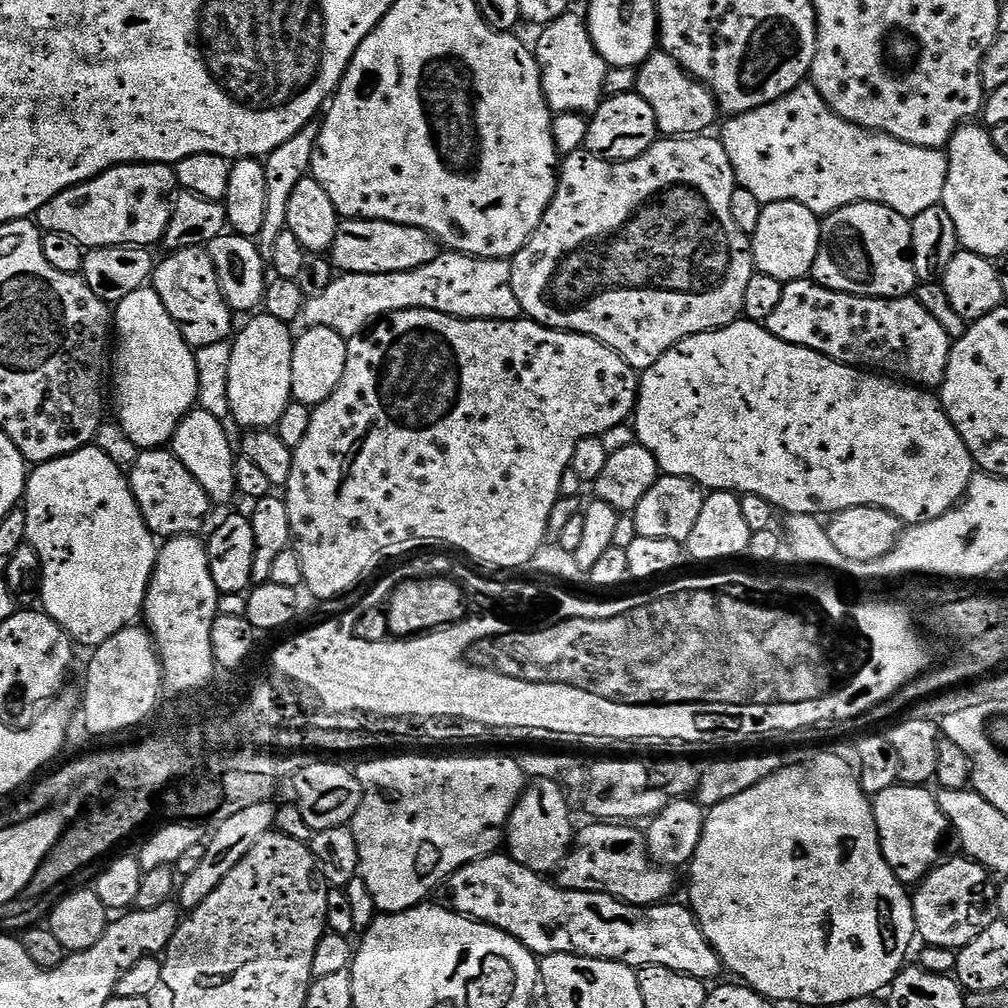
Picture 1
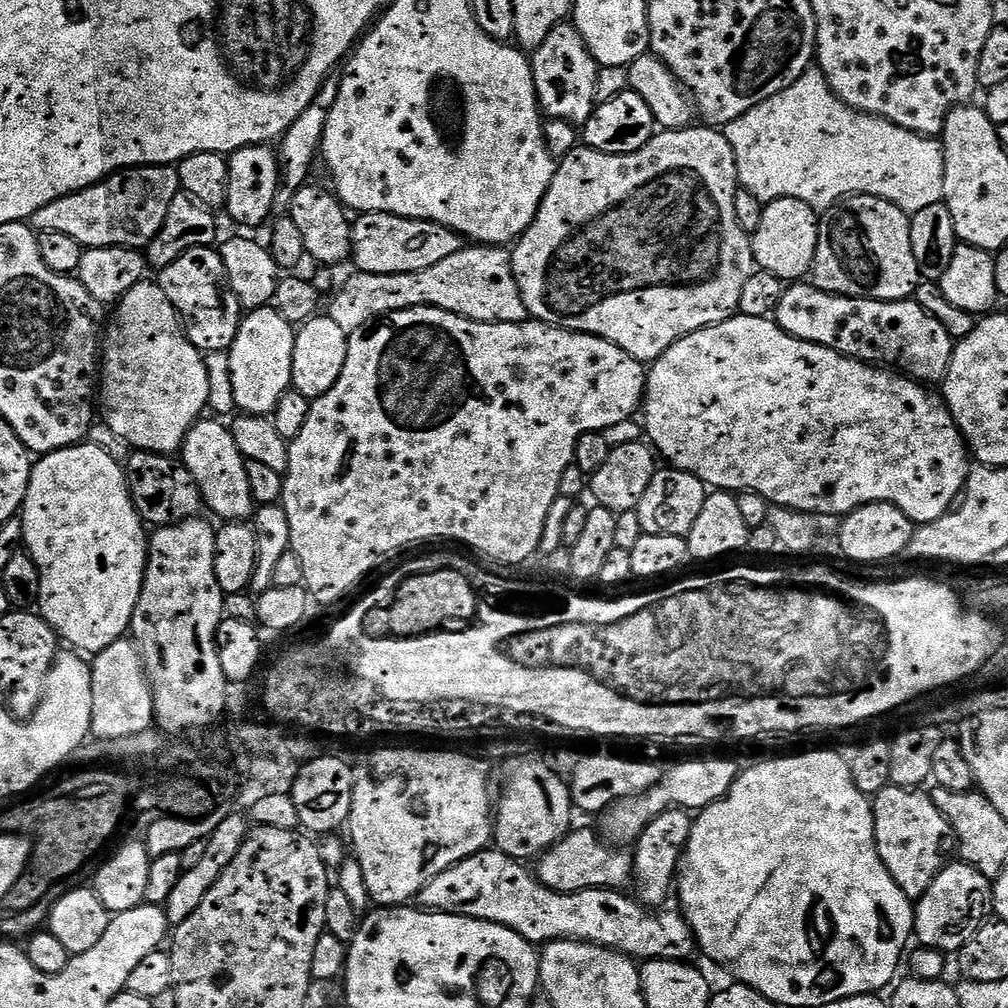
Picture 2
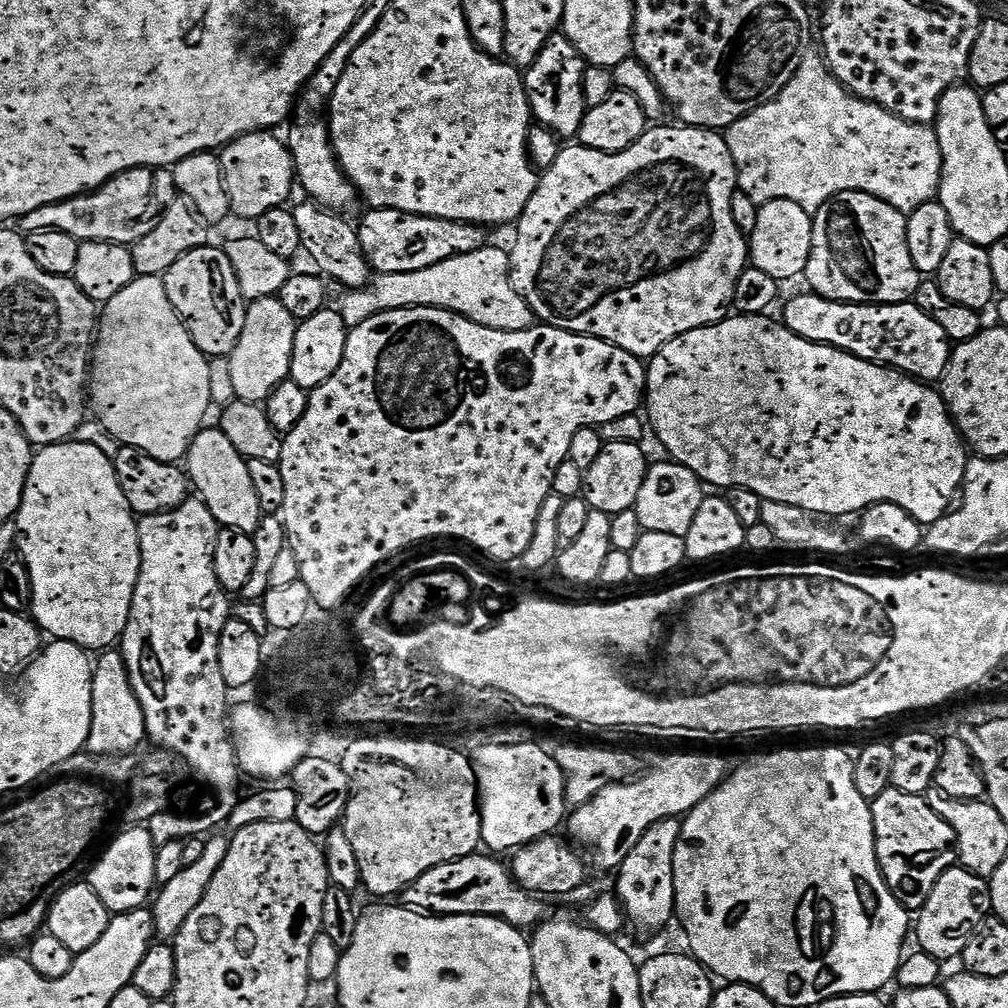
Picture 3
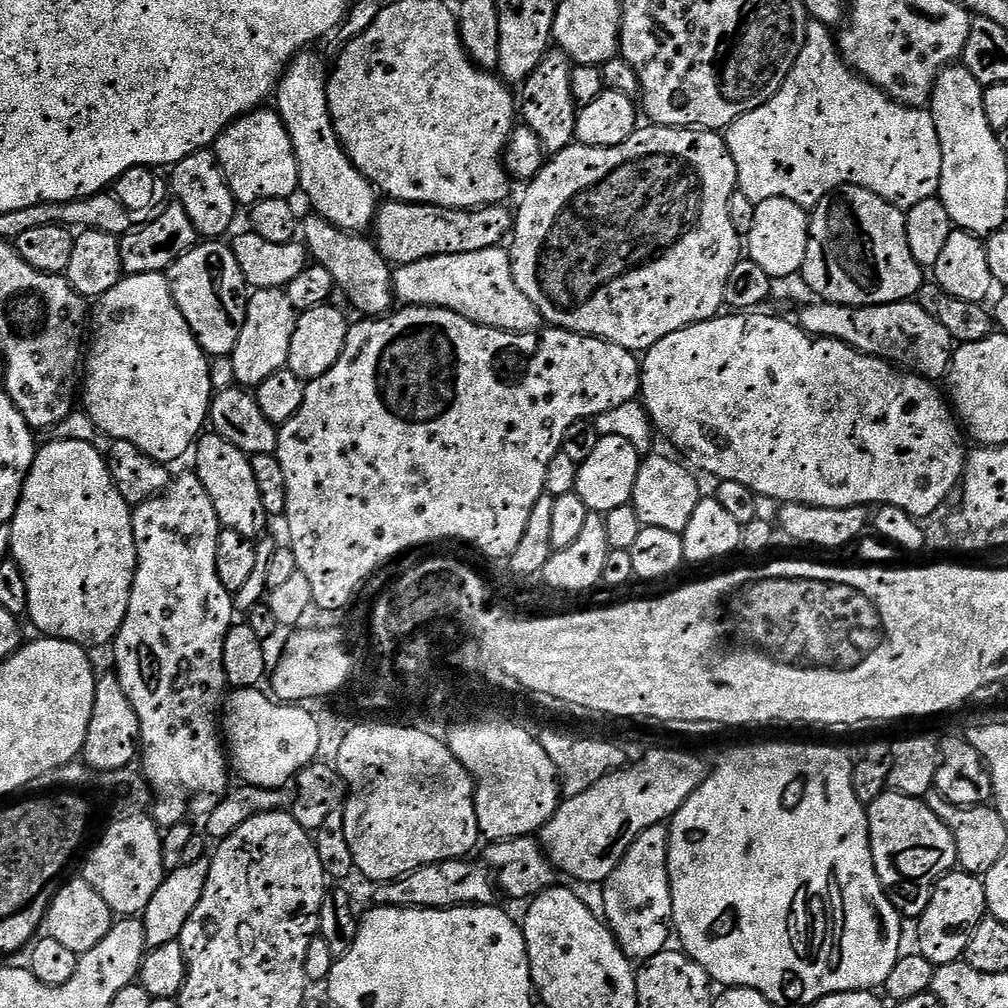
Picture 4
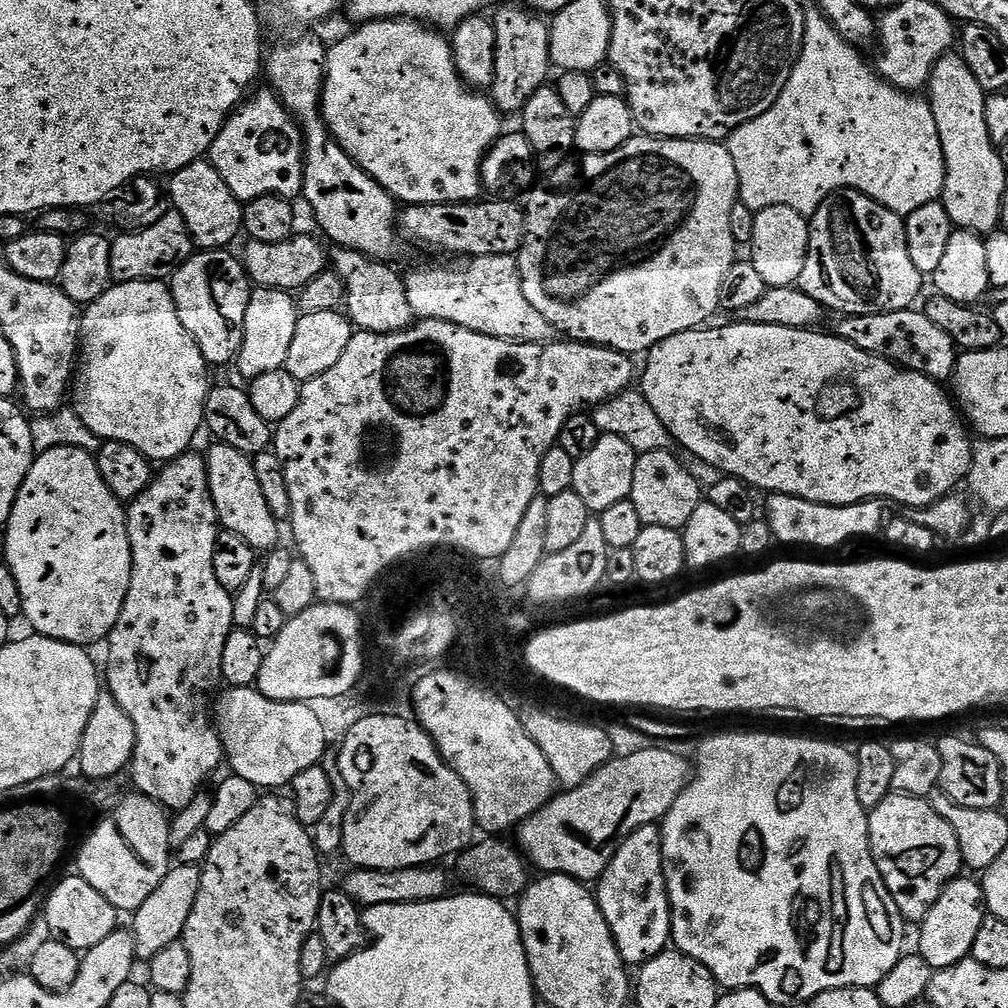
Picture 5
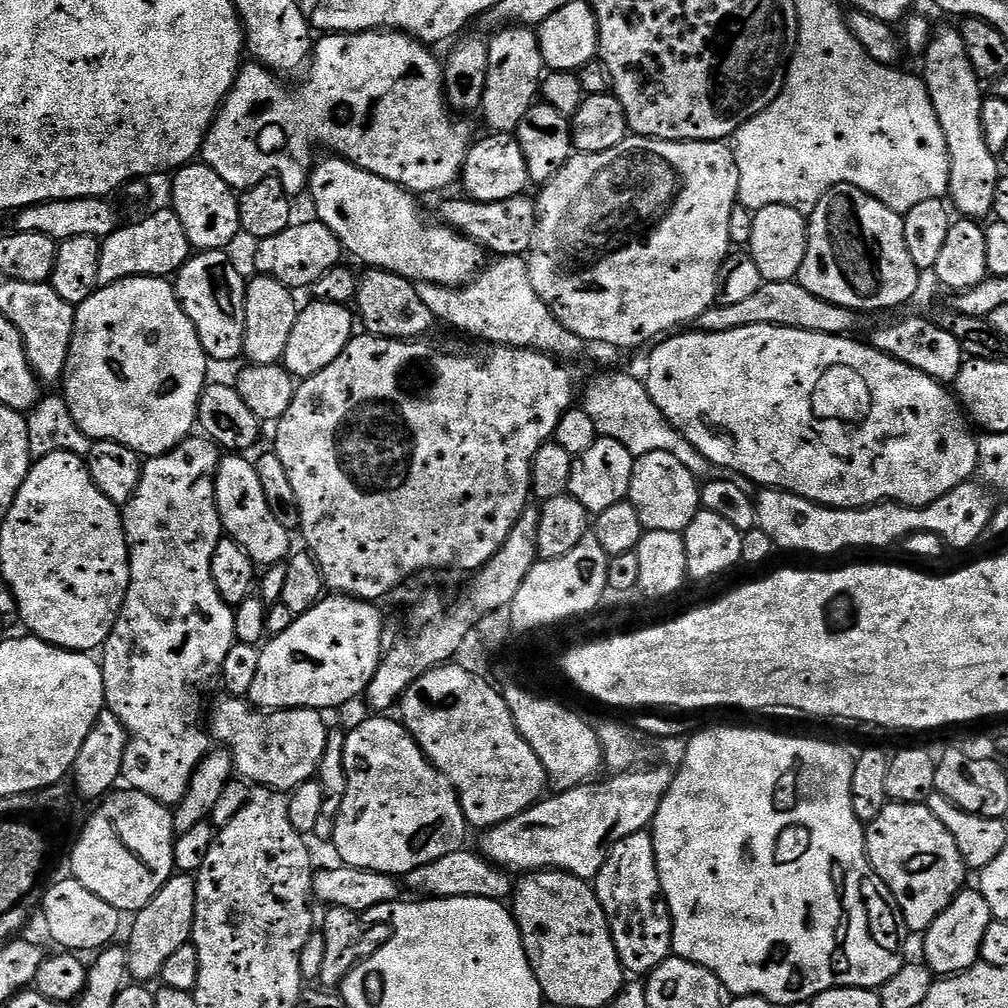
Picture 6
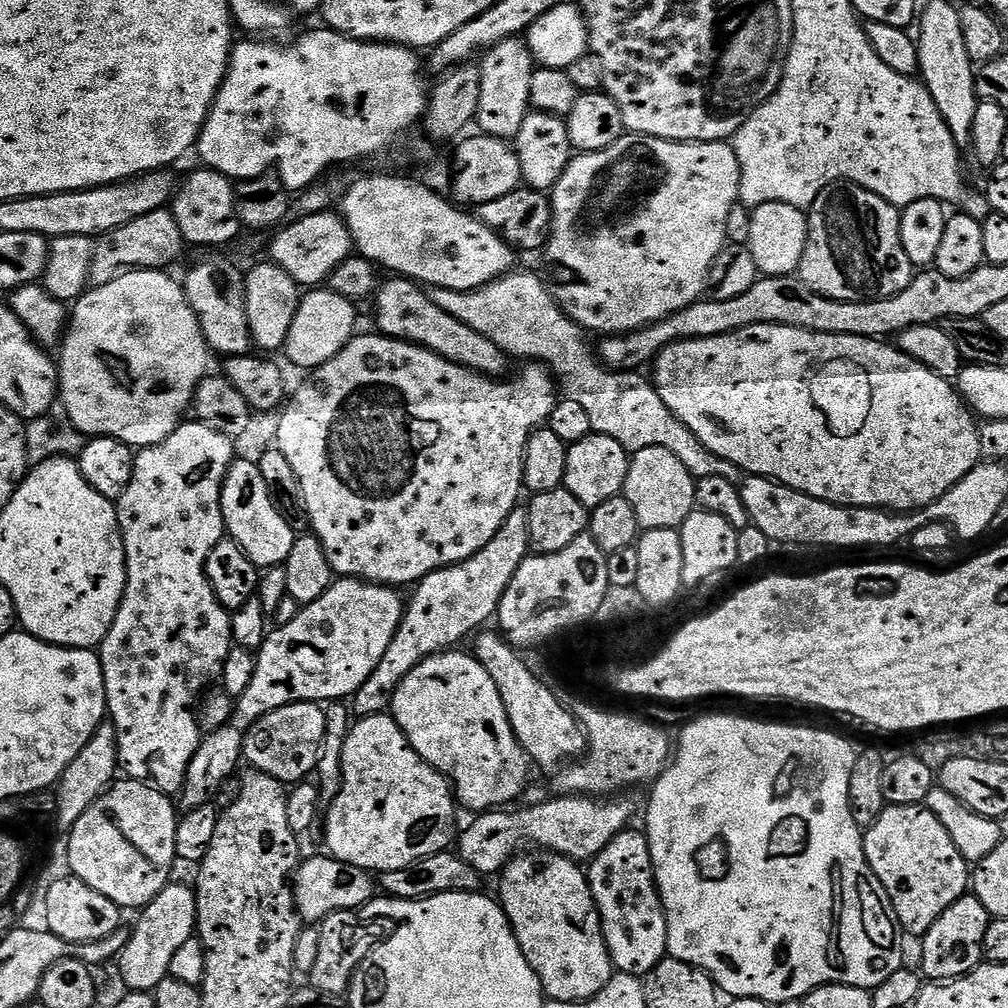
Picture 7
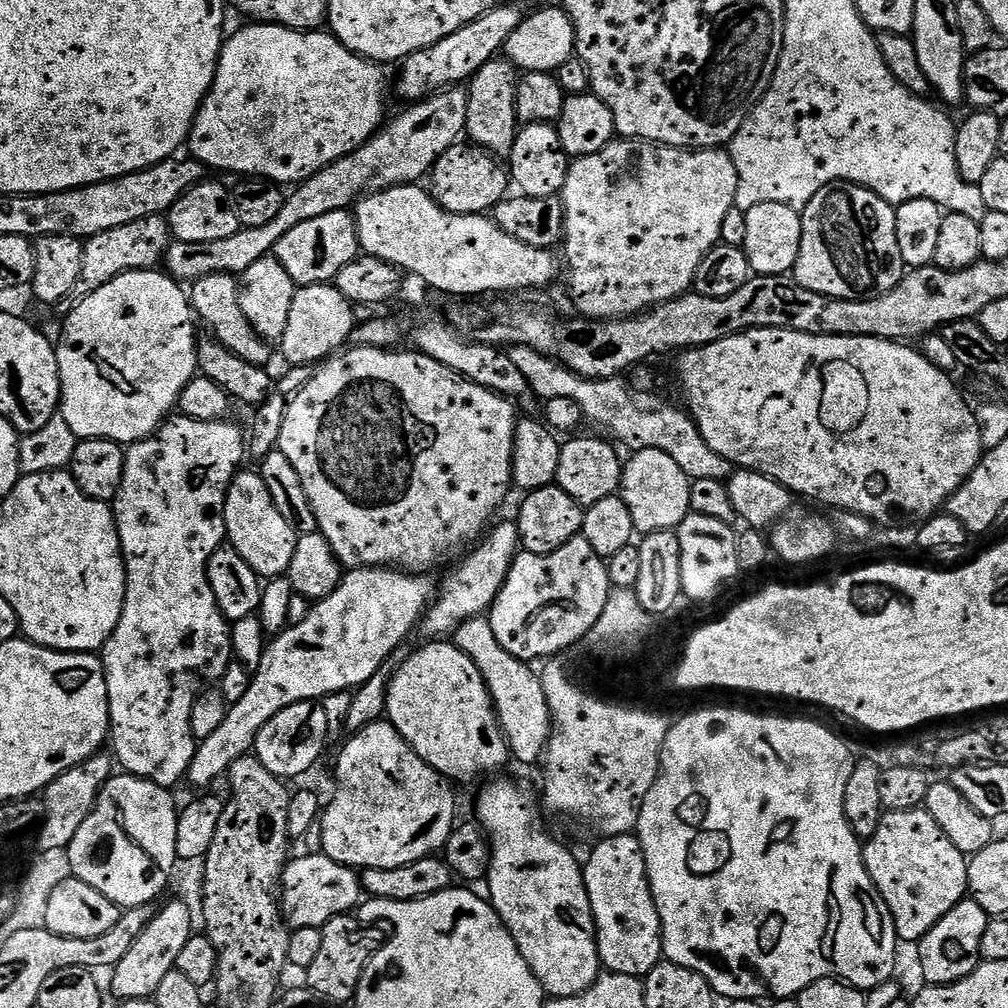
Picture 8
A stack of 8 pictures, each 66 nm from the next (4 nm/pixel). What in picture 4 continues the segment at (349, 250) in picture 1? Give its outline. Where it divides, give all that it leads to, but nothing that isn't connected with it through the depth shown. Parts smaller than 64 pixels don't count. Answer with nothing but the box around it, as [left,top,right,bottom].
[373,201,514,266]

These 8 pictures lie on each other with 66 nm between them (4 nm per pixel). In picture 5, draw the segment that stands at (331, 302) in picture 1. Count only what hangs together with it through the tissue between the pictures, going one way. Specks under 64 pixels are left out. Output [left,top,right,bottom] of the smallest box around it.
[403,255,553,344]

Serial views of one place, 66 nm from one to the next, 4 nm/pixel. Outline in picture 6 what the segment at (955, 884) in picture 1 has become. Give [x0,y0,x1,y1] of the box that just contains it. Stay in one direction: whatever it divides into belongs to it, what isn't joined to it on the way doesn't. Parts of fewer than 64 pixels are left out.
[923,887,992,977]

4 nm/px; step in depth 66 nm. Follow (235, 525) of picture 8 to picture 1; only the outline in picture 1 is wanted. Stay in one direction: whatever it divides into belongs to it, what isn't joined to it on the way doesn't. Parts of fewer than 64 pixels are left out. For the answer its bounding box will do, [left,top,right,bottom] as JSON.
[170,410,237,505]

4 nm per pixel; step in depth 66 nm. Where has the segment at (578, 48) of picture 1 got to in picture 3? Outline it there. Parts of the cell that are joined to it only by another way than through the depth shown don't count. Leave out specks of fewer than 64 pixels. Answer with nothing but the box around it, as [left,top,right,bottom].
[523,35,586,138]

